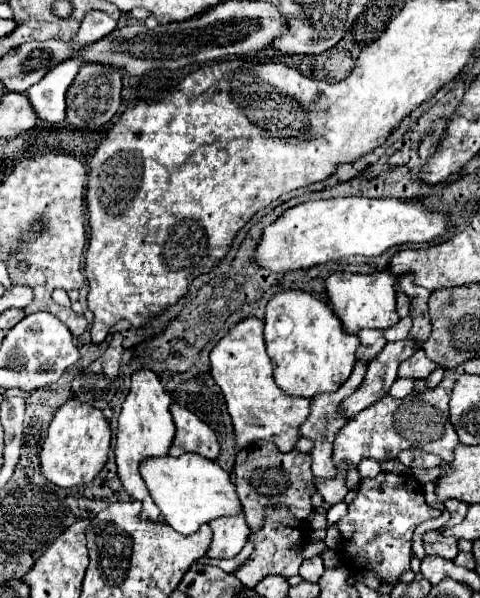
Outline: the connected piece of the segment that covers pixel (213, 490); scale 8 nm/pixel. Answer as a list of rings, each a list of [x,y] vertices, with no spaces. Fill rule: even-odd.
[[[181,454],[179,458],[151,456],[141,462],[139,472],[165,522],[183,536],[197,532],[205,522],[211,522],[219,516],[231,516],[241,510],[241,502],[231,476],[213,460],[203,458],[201,454]]]

